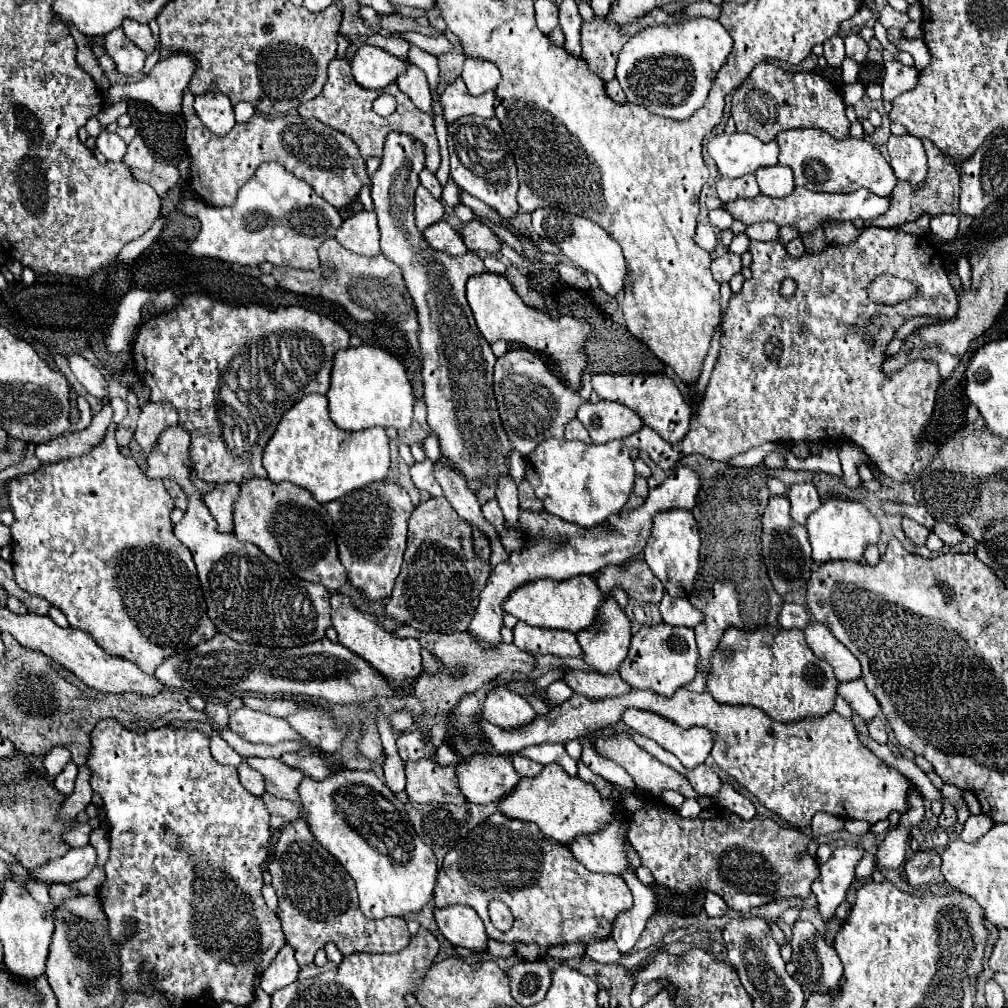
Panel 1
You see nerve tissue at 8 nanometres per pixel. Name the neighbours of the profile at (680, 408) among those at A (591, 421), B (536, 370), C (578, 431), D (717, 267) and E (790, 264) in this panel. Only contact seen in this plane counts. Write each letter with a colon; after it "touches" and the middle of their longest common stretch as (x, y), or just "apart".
A: touches (626, 407)
B: touches (591, 383)
C: apart
D: apart
E: touches (665, 439)

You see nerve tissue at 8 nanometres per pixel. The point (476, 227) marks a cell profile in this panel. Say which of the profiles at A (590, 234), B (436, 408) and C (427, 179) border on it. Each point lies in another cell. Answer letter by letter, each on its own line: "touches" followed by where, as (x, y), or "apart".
A: apart
B: touches (475, 251)
C: apart

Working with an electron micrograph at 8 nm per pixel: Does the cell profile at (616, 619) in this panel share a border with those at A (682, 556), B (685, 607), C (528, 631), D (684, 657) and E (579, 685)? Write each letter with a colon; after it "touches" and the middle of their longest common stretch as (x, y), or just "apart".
A: apart
B: apart
C: touches (579, 644)
D: touches (626, 654)
E: touches (604, 674)

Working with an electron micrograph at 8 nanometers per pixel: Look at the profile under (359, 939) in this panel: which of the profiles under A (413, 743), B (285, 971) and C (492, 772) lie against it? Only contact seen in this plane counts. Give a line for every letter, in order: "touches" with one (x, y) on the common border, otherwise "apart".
A: apart
B: touches (293, 955)
C: apart

